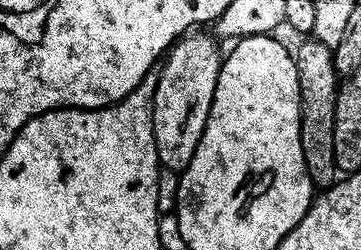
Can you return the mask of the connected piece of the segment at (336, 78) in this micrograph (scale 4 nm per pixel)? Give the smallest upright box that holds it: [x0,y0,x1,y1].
[293,39,341,191]

